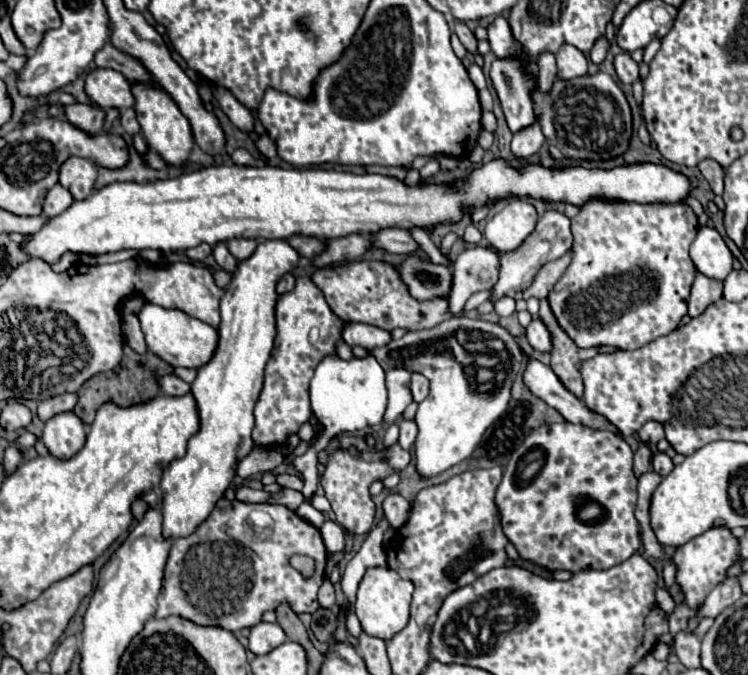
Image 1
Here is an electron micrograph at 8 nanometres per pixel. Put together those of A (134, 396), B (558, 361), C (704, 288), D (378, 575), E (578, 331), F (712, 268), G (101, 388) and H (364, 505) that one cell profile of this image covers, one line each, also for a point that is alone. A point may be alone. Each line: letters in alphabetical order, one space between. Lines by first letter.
A G
B
C
D
E
F
H

